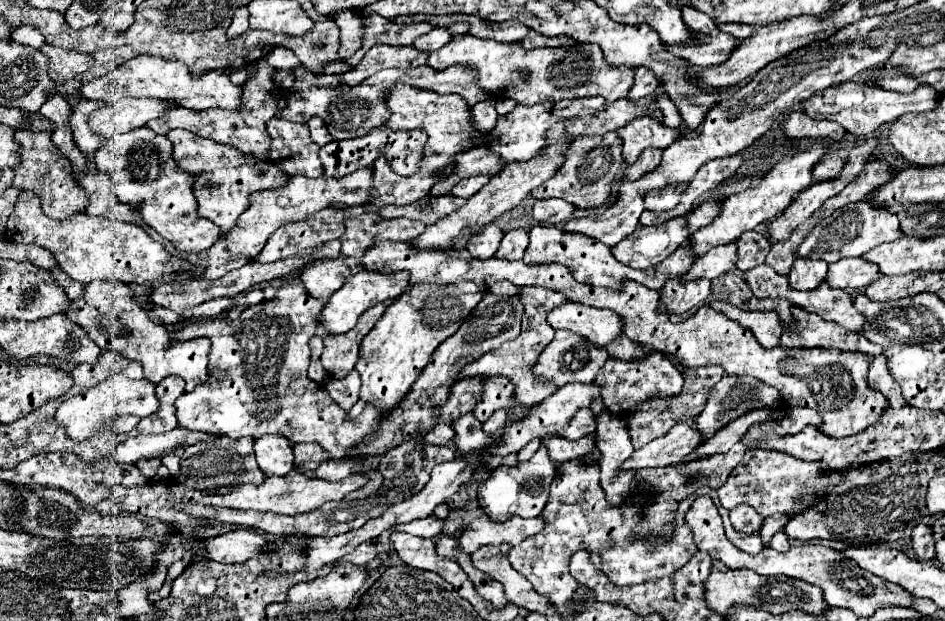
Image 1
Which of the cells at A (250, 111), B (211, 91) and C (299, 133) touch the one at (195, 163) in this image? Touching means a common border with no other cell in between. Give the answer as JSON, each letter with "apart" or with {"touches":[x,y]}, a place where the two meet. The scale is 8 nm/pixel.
{"A":{"touches":[198,135]},"B":"apart","C":{"touches":[279,166]}}

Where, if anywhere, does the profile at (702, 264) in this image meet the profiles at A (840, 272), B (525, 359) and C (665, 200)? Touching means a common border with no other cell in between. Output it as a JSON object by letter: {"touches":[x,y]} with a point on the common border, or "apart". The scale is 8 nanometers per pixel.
{"A":"apart","B":"apart","C":"apart"}

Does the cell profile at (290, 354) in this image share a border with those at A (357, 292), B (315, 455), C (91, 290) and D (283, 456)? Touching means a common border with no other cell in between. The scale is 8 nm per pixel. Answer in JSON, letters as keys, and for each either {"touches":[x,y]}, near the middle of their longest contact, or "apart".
{"A":{"touches":[318,315]},"B":{"touches":[319,446]},"C":{"touches":[208,355]},"D":{"touches":[276,433]}}

